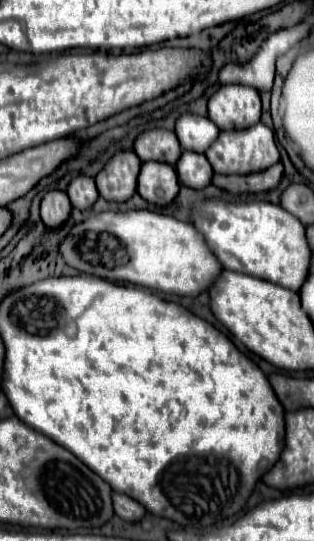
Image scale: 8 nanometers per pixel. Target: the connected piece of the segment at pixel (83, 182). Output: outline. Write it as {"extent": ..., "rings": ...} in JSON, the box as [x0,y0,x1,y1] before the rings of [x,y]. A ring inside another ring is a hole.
{"extent":[66,175,98,209],"rings":[[[78,175],[76,179],[72,179],[66,193],[70,197],[70,203],[74,207],[78,207],[78,209],[88,209],[96,201],[96,197],[98,197],[96,183],[88,175]]]}

